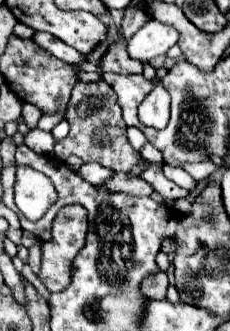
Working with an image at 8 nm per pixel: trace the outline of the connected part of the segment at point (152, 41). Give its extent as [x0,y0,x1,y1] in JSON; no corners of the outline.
[128,20,178,62]

